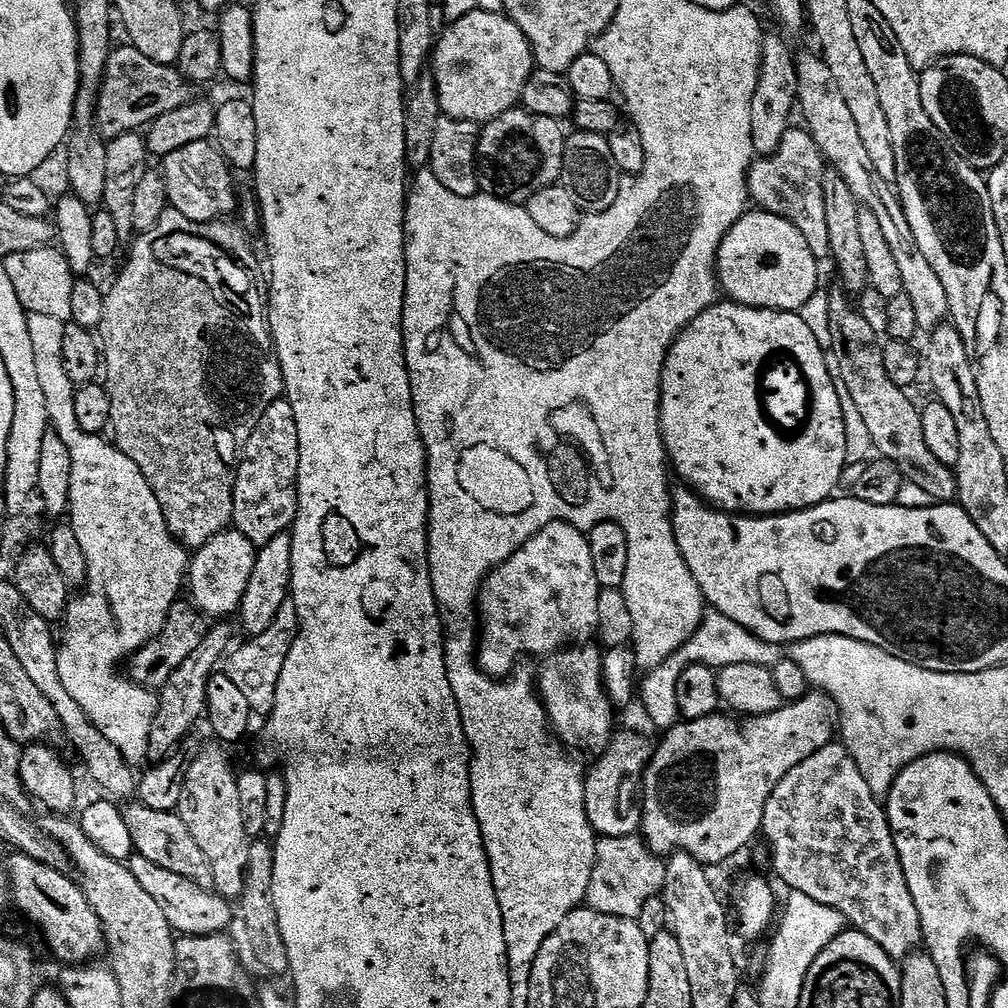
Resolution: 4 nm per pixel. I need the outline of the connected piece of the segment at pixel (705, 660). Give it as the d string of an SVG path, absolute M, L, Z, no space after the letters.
M715 610L705 611L704 621L696 627L696 633L685 642L670 658L666 658L656 668L647 673L648 676L638 688L638 700L644 703L644 712L652 719L652 724L659 730L673 728L678 723L676 713L676 687L682 670L691 664L705 664L707 668L717 670L735 664L763 664L771 666L778 659L778 648L775 644L768 644L762 638L750 634L738 622L730 622L726 614Z

